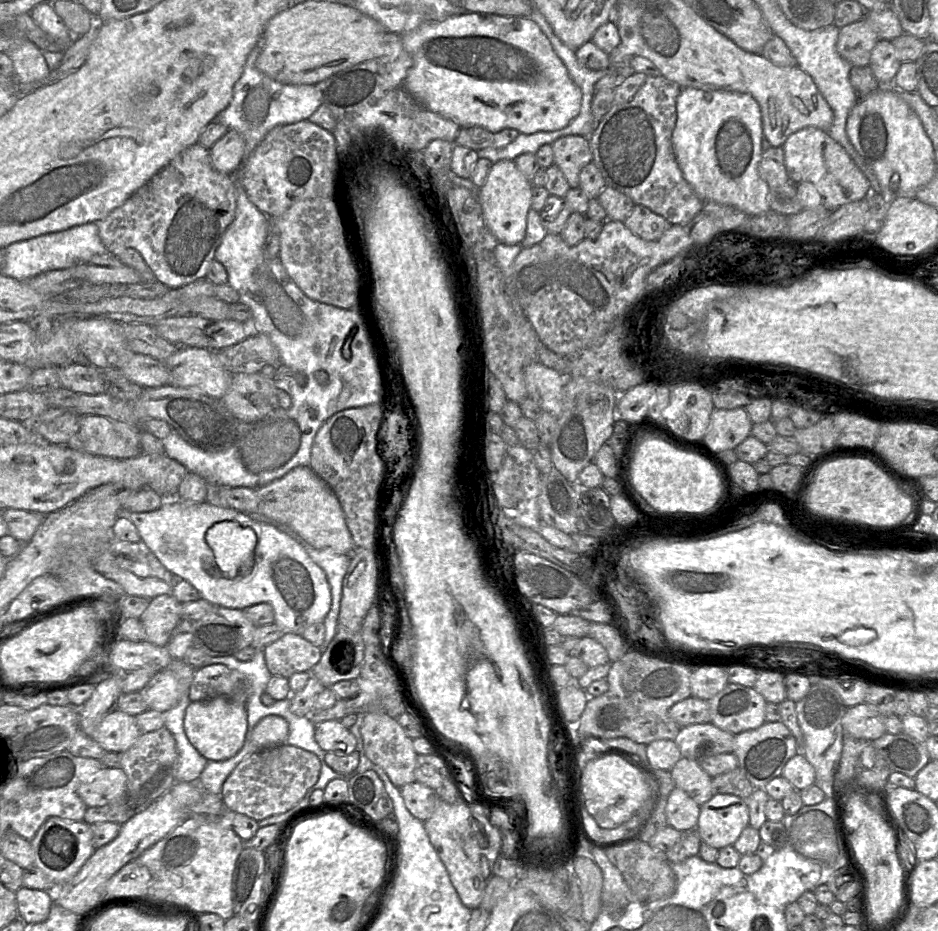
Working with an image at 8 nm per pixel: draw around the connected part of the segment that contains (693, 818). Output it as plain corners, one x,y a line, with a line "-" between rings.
678,787
669,793
665,808
667,825
678,831
695,829
700,806

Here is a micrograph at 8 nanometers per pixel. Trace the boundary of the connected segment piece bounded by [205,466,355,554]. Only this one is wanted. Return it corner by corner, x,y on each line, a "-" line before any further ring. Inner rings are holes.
296,467
285,476
259,488
209,485
205,502
245,513
263,514
288,525
317,549
332,549
346,554
351,554
355,549
339,499
310,467

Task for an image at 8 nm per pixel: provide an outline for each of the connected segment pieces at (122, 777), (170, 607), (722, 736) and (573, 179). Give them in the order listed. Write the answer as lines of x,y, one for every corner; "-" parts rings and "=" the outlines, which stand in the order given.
102,765
102,769
95,774
95,779
81,784
77,793
88,807
104,806
123,794
126,783
127,776
123,769
=
171,593
150,599
147,609
140,616
146,640
157,646
166,646
177,624
182,620
181,605
=
711,723
691,724
679,729
674,742
682,757
693,761
722,754
734,749
735,735
=
567,135
552,144
554,164
564,174
570,188
579,186
581,169
592,162
589,138
581,135

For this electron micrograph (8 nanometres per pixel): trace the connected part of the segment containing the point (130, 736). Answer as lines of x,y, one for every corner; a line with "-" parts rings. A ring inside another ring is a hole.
118,709
108,713
94,730
94,740
106,751
122,753
141,735
135,716

